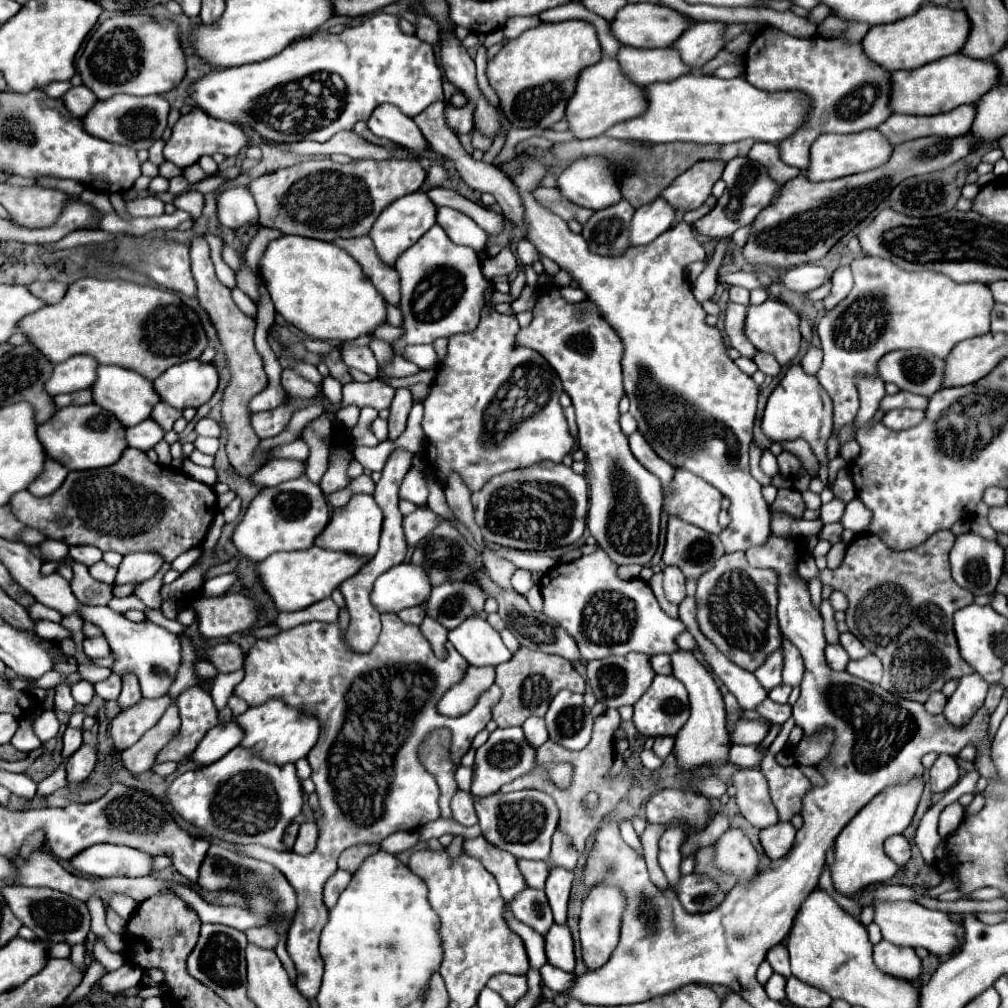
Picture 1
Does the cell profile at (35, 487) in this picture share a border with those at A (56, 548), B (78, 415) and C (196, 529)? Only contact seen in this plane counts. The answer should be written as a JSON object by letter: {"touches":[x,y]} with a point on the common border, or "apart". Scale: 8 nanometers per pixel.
{"A":"apart","B":{"touches":[59,463]},"C":{"touches":[49,493]}}

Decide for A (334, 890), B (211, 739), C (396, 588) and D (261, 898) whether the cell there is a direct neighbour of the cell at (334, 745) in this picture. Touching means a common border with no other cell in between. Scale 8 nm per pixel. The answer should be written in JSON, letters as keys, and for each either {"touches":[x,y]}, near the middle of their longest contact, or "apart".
{"A":{"touches":[323,889]},"B":"apart","C":{"touches":[388,612]},"D":{"touches":[295,898]}}

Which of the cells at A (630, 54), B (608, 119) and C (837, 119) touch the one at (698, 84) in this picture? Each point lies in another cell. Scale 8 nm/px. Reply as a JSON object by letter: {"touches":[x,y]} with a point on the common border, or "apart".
{"A":{"touches":[667,81]},"B":{"touches":[635,115]},"C":{"touches":[784,91]}}

